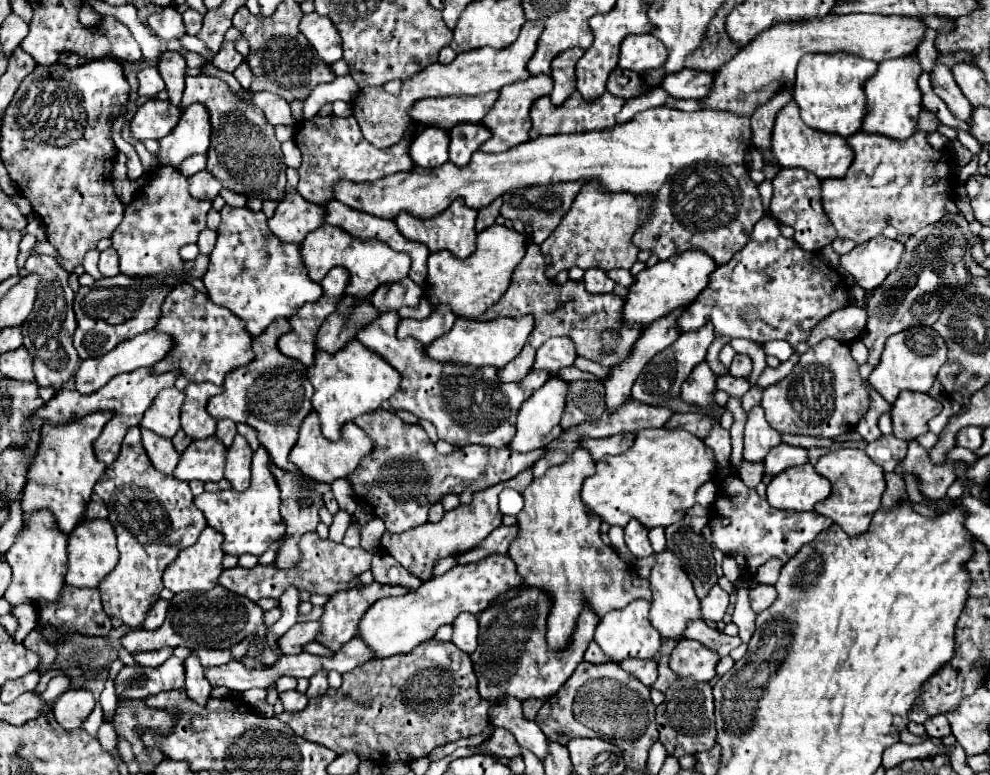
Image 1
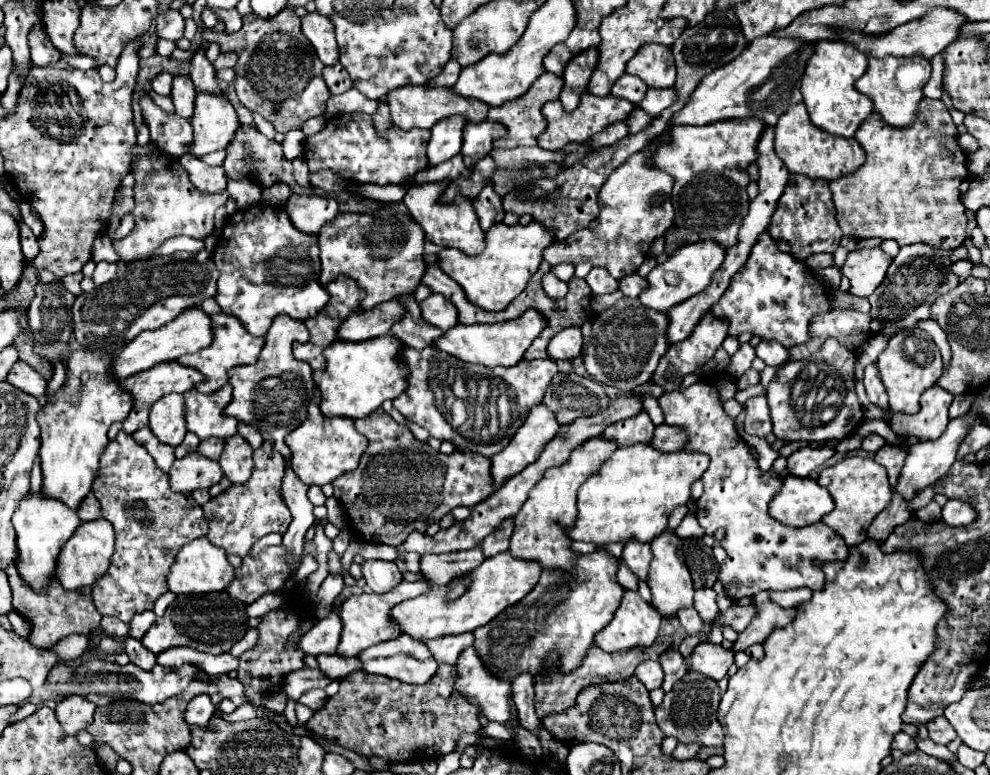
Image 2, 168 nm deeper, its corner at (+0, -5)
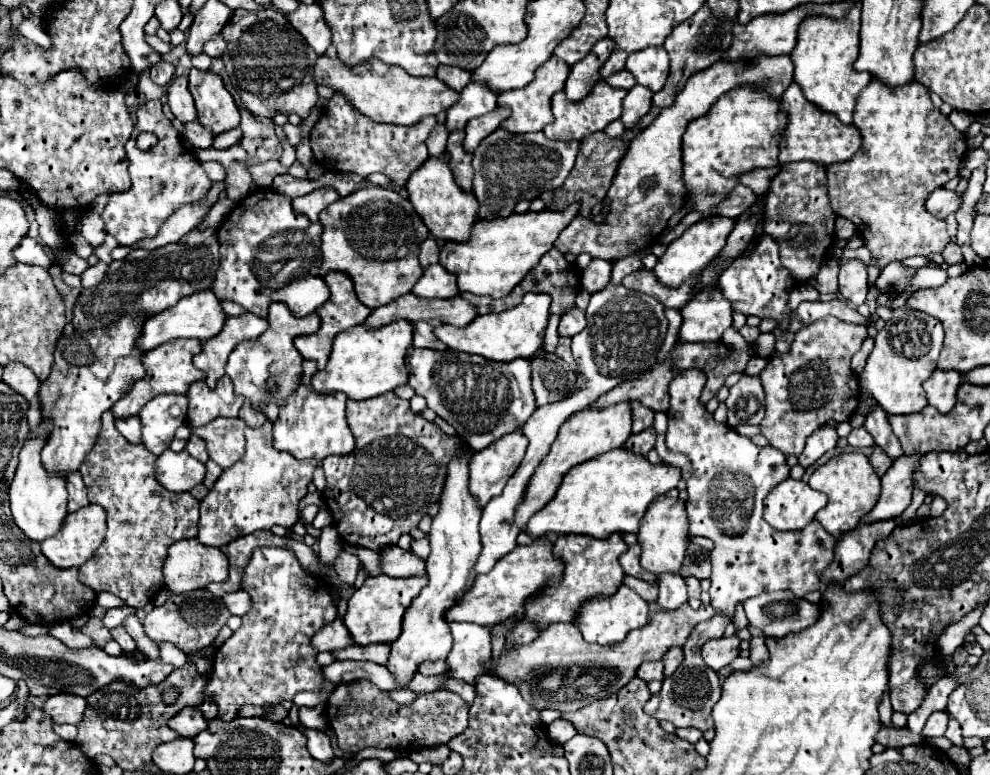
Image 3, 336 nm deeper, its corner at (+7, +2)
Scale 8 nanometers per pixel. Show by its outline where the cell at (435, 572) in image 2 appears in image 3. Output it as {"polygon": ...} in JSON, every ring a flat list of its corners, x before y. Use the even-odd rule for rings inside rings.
{"polygon":[[390,546,380,552,382,572,392,578,410,578,410,576,426,576,426,562,414,552,402,550,398,546]]}

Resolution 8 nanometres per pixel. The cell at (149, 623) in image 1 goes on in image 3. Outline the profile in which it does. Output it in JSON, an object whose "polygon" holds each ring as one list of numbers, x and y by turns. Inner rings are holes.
{"polygon":[[126,606,124,608,110,608,106,612,106,616,102,618,102,624,106,628,116,628,116,626,122,626,128,616,134,616,134,614,136,614,136,608,126,608]]}

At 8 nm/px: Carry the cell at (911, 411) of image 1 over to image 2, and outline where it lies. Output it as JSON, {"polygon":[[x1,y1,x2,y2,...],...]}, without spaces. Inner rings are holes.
{"polygon":[[939,385,929,387,921,397,921,411,915,415,893,413,891,427,895,433,915,439,937,439,949,423,949,405,953,395]]}

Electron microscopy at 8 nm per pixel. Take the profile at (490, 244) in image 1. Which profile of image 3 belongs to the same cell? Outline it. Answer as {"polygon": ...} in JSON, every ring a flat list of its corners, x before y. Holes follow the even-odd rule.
{"polygon":[[570,204,568,208,554,212,554,210,540,210,540,212,526,212,526,214,514,214,508,218,494,218,494,220,478,220,478,224,472,230,472,238,468,242,446,242,440,250,440,266,452,274,456,274,458,288,462,292,470,292,476,296,490,296,490,298,504,298,512,292,516,284,530,272,538,260,552,248,554,240,574,220,578,214,578,204]]}

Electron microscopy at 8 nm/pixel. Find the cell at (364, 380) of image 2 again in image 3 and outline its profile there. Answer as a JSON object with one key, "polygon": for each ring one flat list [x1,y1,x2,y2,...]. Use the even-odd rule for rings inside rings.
{"polygon":[[398,320,376,330,354,326,334,338,328,364,322,372,316,372,312,376,312,388,320,394,344,392,350,400,366,400,386,394,396,386,406,384,408,368,404,364,404,356,410,346,412,324,406,320]]}

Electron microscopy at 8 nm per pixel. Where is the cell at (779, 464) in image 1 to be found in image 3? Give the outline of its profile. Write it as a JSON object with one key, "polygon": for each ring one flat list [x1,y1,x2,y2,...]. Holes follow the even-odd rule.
{"polygon":[[832,426,826,428,818,428,818,432,814,432,808,440,806,440,806,448,802,450,802,454,798,456,798,464,802,468,808,468,810,464,814,464,822,454,826,454,828,450,832,450,836,446,838,434]]}

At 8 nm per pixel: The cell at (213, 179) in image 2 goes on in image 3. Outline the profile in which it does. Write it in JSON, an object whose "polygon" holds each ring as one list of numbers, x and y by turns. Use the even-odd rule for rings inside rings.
{"polygon":[[206,162,206,164,202,164,202,168,204,168,204,172,208,174,208,178,212,182,218,182,218,180,226,178,226,172,224,172,224,168,218,162]]}

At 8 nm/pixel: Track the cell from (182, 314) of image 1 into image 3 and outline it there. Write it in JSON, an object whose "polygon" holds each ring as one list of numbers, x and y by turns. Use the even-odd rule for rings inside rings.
{"polygon":[[242,314,242,316,230,316,224,322,224,328,214,338,202,342,202,352,194,356,194,366,198,370,206,372,206,384,210,388,216,386,216,382,224,376,224,366,228,360,228,354,244,340,258,338,268,328,266,318,258,318,254,314]]}

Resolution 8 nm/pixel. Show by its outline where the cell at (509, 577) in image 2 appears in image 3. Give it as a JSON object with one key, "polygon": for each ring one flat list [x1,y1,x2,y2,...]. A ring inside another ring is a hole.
{"polygon":[[534,540,528,546,518,544,512,552,502,556,488,574,478,574,472,588,452,608,446,610,444,618,448,622,472,622,472,624,480,624,480,626,494,626,494,624,500,624,502,620,522,614,522,604,528,596,532,596,538,588,542,588,542,584,554,582,554,580,558,580,558,576,562,576,562,564,558,564,558,560,554,560,550,548,552,548,552,542,546,542,546,540]]}

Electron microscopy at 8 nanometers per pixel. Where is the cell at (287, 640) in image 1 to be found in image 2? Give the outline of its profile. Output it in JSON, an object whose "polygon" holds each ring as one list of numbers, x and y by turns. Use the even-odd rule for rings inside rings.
{"polygon":[[329,613,311,631,299,639,299,649,307,655,333,655,337,653,337,643,341,639,341,617,339,613]]}

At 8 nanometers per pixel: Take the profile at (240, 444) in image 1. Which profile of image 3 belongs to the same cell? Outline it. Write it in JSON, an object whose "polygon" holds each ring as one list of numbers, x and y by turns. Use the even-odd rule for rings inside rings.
{"polygon":[[218,418,202,428,194,428,192,432,206,440,210,460,220,468,230,468,244,456,244,430,246,424,240,418]]}

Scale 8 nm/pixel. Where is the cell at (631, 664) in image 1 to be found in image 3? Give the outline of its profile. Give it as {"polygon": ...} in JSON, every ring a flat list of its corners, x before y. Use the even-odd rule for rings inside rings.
{"polygon":[[646,662,642,664,642,668,638,668,638,676,646,682,650,680,662,680,664,674,662,674,662,662]]}

